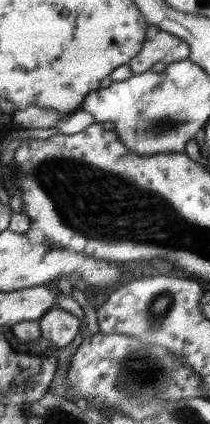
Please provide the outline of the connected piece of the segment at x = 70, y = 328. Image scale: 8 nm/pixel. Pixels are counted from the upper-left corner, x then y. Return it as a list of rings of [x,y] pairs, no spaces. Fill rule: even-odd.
[[[51,307],[39,320],[40,334],[56,347],[67,346],[78,333],[80,320],[65,309]]]

